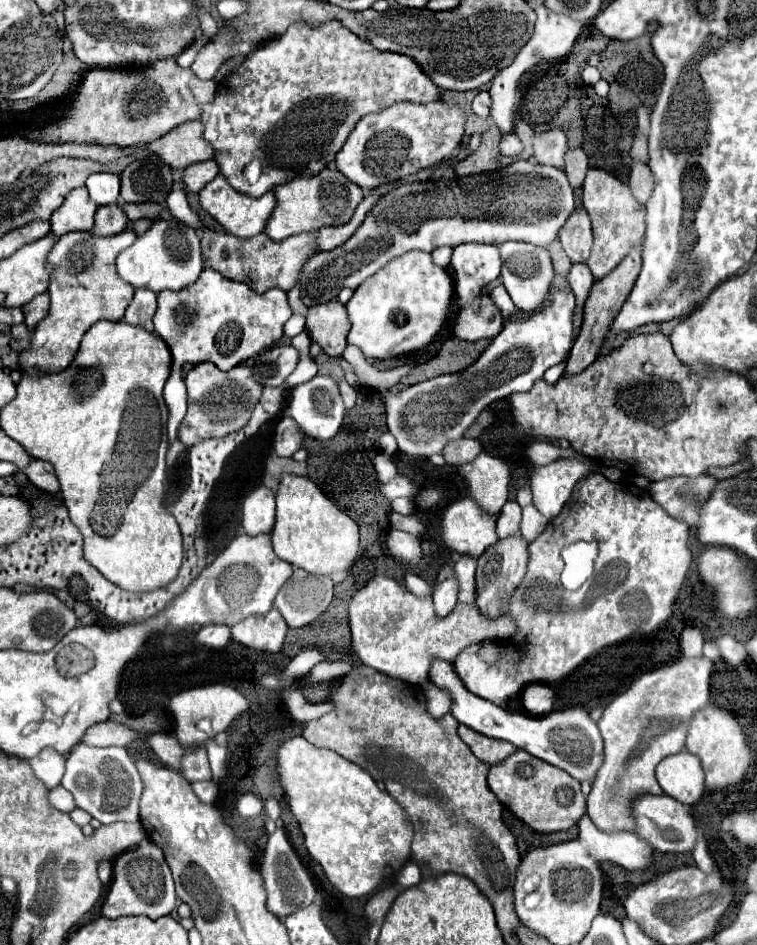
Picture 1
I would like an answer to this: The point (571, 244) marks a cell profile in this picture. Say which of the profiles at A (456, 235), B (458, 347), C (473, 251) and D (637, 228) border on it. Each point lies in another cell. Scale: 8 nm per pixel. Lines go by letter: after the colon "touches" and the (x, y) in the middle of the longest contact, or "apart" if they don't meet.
A: touches (567, 220)
B: apart
C: apart
D: touches (591, 228)

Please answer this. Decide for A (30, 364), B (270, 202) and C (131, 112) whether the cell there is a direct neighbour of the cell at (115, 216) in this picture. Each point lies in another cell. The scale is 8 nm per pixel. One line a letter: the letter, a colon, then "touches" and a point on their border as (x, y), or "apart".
A: touches (109, 235)
B: apart
C: apart

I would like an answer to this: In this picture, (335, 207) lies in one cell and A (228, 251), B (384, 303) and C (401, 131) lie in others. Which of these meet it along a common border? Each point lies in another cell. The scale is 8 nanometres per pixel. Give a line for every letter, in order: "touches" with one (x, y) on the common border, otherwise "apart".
A: touches (288, 236)
B: apart
C: touches (351, 181)

